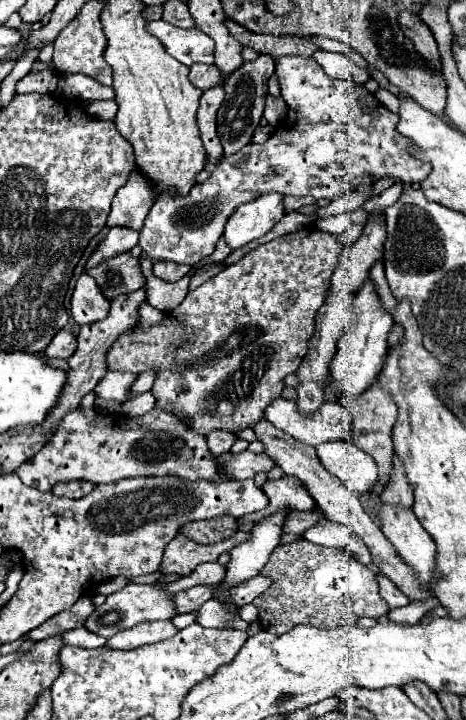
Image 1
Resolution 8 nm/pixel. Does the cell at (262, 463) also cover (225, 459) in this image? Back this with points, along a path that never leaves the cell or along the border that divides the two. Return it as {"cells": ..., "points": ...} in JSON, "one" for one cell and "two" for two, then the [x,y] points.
{"cells":"one","points":[[243,464]]}

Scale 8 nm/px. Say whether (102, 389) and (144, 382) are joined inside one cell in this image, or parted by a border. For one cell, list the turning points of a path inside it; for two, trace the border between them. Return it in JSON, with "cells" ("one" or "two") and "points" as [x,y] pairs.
{"cells":"two","points":[[131,397],[130,390],[132,389],[132,384],[134,384],[136,378],[138,378],[138,375]]}

